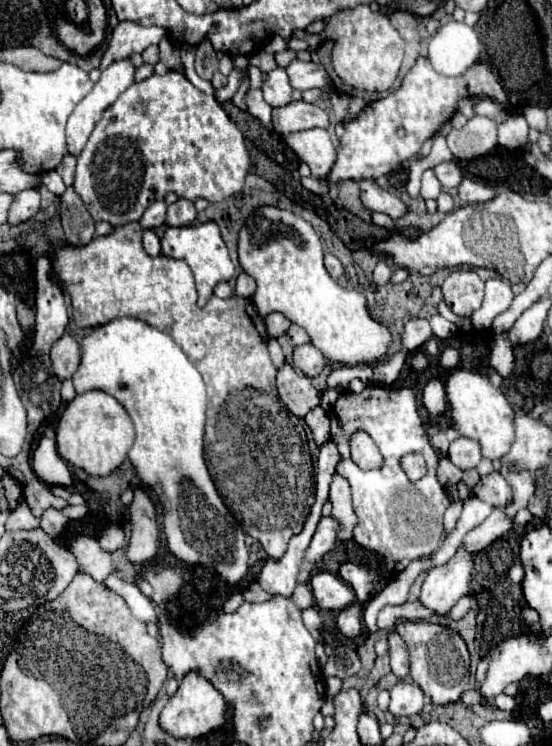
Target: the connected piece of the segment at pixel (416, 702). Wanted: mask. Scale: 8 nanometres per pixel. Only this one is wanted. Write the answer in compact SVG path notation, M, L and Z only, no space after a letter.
M398 681L390 691L390 713L396 717L412 717L424 707L424 693L416 683Z

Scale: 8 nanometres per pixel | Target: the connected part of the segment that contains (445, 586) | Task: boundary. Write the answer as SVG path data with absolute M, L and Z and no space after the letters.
M458 547L456 555L446 565L428 571L420 591L420 601L438 615L446 615L454 603L470 591L474 559L474 553Z

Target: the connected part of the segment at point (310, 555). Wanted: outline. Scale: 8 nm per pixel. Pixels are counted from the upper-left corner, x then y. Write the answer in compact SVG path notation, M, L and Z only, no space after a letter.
M332 517L320 519L318 529L316 529L316 533L312 537L312 543L308 545L308 549L304 553L304 559L310 561L310 563L316 563L316 561L322 559L324 553L328 553L330 549L334 549L336 541L338 541L336 529L338 529L338 523Z

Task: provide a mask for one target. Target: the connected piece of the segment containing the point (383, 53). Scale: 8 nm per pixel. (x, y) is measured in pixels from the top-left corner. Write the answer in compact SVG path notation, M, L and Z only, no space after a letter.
M356 5L352 9L336 11L325 22L326 27L320 35L334 42L332 64L342 81L362 91L390 89L398 77L404 55L404 41L390 19L382 13L374 13L368 5Z

